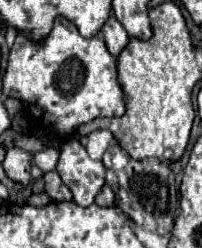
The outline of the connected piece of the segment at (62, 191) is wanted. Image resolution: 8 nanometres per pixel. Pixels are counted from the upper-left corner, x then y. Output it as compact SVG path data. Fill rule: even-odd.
M45 173L45 192L53 201L69 201L71 199L70 189L61 183L57 173Z

